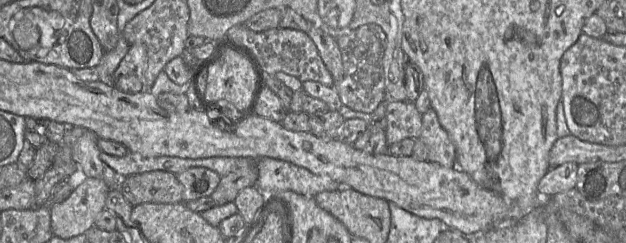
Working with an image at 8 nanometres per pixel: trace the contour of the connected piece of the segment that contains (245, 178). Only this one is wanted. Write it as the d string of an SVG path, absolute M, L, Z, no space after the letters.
M255 166L240 168L221 177L220 182L210 198L216 206L234 202L238 193L250 186L255 186L258 172Z

